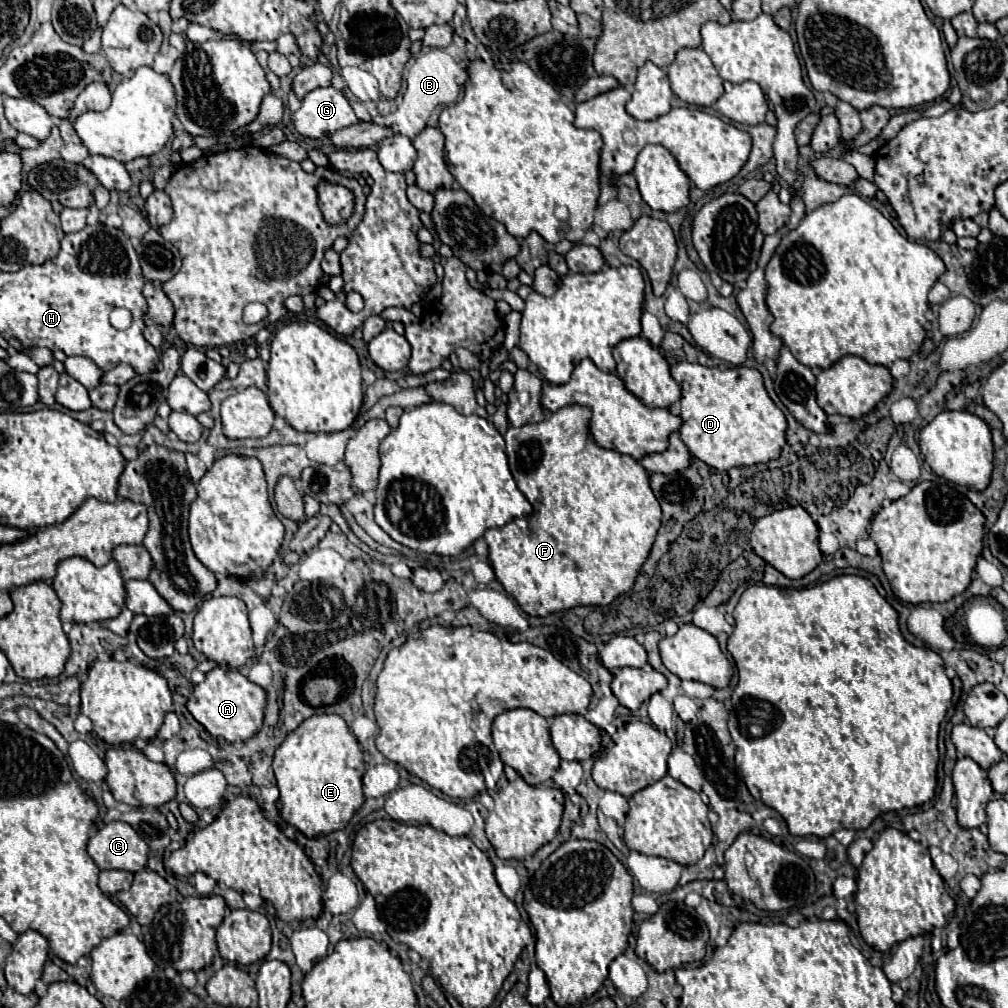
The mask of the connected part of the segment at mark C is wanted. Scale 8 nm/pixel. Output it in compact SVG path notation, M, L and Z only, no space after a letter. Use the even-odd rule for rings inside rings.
M109 822L87 844L89 856L101 870L143 870L147 864L147 844L127 822Z

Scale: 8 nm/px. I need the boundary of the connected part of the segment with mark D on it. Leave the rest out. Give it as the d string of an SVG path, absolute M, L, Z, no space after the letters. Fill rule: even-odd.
M691 362L671 366L671 376L681 384L679 436L687 450L715 470L753 466L777 458L785 444L785 414L767 396L757 370L709 368Z

